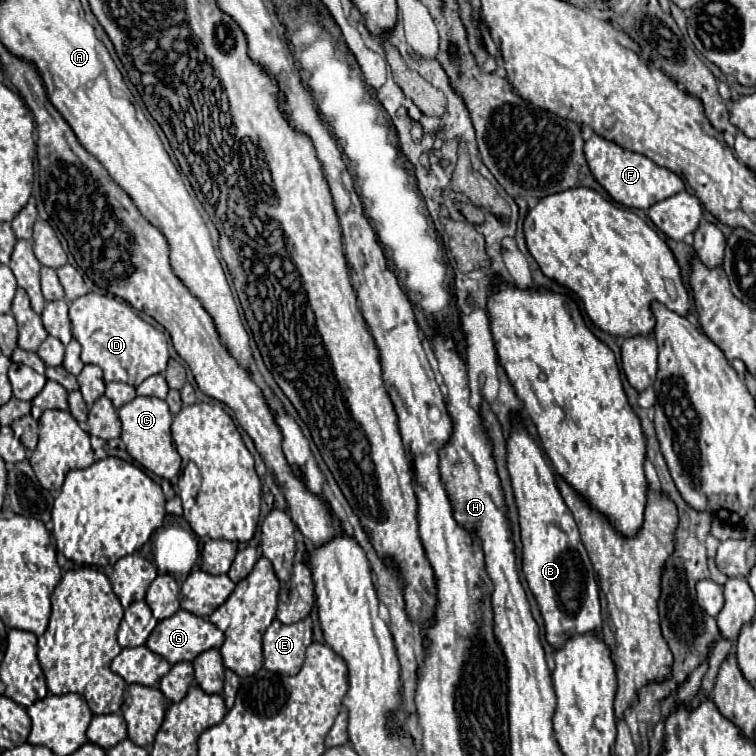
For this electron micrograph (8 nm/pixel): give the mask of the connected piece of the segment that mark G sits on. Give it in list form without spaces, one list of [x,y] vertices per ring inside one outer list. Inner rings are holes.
[[[181,609],[173,617],[167,617],[157,623],[157,627],[153,629],[153,633],[147,639],[147,647],[153,653],[165,657],[171,665],[175,665],[181,661],[193,661],[199,653],[203,653],[207,649],[219,649],[223,645],[223,641],[225,641],[225,635],[213,623]]]

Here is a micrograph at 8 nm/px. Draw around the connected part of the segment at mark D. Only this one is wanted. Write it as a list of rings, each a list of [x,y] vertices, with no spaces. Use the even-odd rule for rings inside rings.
[[[87,293],[87,295],[71,301],[71,305],[69,305],[69,319],[71,319],[73,337],[79,341],[81,349],[83,349],[81,351],[81,361],[83,363],[99,365],[103,369],[105,383],[119,381],[119,383],[129,383],[129,385],[137,387],[147,377],[165,371],[167,361],[169,361],[169,351],[167,351],[167,339],[165,339],[165,335],[159,329],[155,329],[153,325],[145,323],[127,303],[119,303],[117,299],[107,297],[107,295]]]

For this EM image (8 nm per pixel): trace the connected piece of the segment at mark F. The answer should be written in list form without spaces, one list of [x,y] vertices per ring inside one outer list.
[[[595,133],[589,141],[585,141],[585,157],[587,157],[593,177],[609,193],[609,197],[631,209],[649,209],[657,201],[671,197],[671,193],[679,193],[685,189],[681,177],[675,175],[673,171],[659,167],[653,161],[649,161],[647,157],[627,151],[627,149],[619,147],[617,143],[607,141]]]

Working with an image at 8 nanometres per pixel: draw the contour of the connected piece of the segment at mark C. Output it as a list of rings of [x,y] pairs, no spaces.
[[[135,397],[133,401],[119,407],[119,419],[123,423],[121,439],[127,447],[127,453],[139,465],[143,465],[147,471],[151,471],[163,479],[173,479],[175,475],[179,475],[181,457],[175,451],[171,431],[169,431],[173,415],[171,415],[171,411],[163,399],[159,399],[159,397]]]

